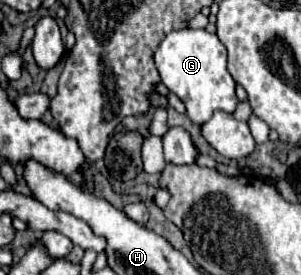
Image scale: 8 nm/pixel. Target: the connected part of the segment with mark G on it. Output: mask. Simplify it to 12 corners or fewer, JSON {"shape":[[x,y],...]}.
{"shape":[[173,30],[155,52],[161,82],[193,124],[233,112],[227,50],[207,30]]}

